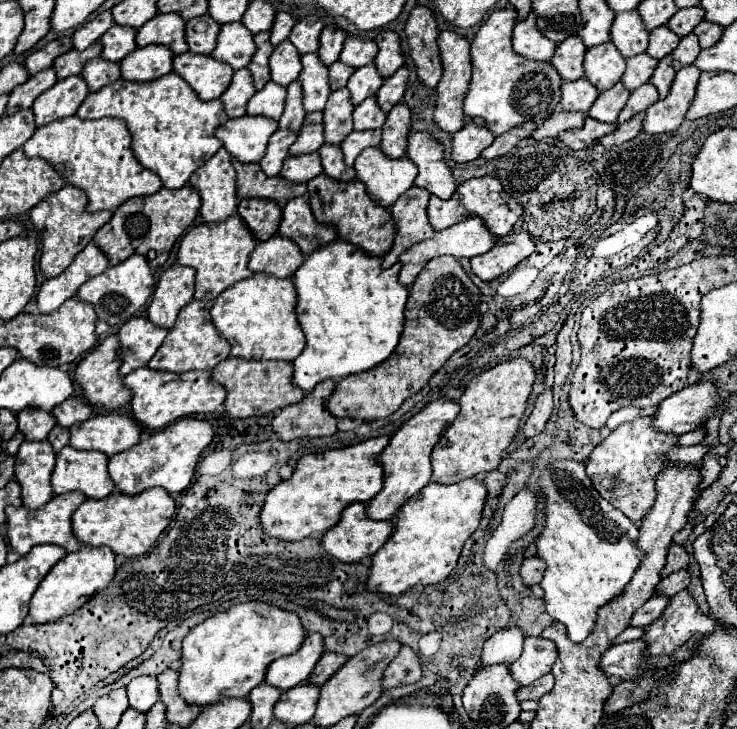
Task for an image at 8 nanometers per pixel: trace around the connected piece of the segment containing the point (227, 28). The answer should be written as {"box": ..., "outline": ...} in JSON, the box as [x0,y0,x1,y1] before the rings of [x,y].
{"box":[211,22,255,70],"outline":[[[231,22],[221,26],[217,36],[217,46],[211,56],[219,62],[229,64],[233,70],[241,70],[249,64],[255,54],[253,34],[243,28],[241,22]]]}

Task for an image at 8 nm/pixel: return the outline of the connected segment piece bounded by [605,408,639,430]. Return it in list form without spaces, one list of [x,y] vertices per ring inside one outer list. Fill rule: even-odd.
[[[623,408],[623,410],[617,410],[609,420],[607,420],[607,430],[615,430],[621,422],[629,422],[629,420],[633,420],[633,418],[637,418],[637,414],[639,414],[639,410],[635,410],[635,408]]]

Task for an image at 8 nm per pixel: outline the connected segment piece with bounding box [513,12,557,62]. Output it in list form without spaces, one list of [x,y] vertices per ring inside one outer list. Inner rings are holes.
[[[533,12],[527,16],[527,20],[521,20],[519,24],[515,24],[515,30],[513,30],[513,50],[517,54],[521,54],[523,58],[535,60],[535,62],[547,62],[553,56],[555,46],[557,46],[555,42],[547,40],[537,30]]]

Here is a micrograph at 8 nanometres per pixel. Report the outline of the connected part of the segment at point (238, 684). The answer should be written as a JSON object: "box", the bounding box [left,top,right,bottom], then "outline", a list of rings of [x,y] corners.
{"box":[179,602,305,706],"outline":[[[245,602],[197,624],[183,640],[179,696],[187,704],[211,706],[223,698],[245,698],[265,678],[267,666],[299,650],[305,630],[293,612],[265,602]]]}

